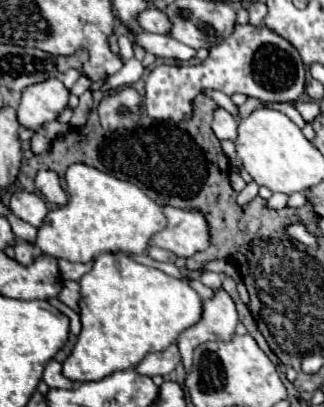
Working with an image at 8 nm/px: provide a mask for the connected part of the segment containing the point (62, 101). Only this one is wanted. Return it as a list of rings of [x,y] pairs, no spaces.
[[[49,78],[23,92],[17,108],[17,120],[29,130],[39,130],[45,122],[57,120],[57,116],[67,108],[67,100],[69,90],[57,78]]]

